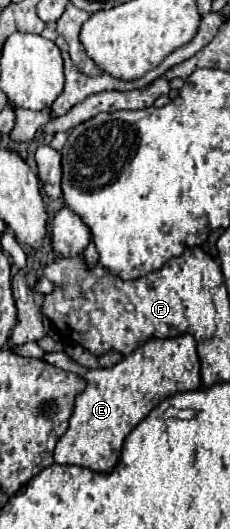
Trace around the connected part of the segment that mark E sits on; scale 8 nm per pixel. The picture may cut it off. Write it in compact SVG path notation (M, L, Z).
M181 334L175 338L151 338L111 368L83 368L65 352L45 354L45 360L61 370L85 378L87 386L77 396L67 432L55 446L57 464L75 464L93 472L109 472L119 460L127 434L167 396L201 388L199 358L195 338Z

